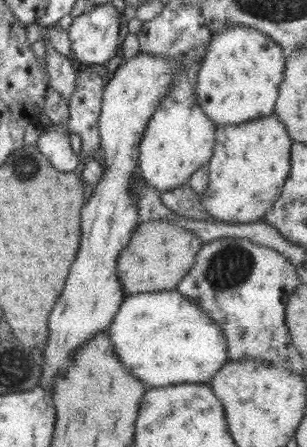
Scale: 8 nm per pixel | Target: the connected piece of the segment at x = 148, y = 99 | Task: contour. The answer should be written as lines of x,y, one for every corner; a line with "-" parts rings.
139,52
134,56
134,59
130,58
118,66
114,77
106,84
99,117
100,146
106,162
102,166
102,179
96,186
89,188
90,198
86,200
81,209
82,240
80,240
80,250
78,250
76,260
70,268
64,292
60,294
54,310
51,310
49,314
49,335
40,355
41,369
43,370
40,385
46,390
53,390
53,379
63,368
71,365
74,353
83,344
92,340
93,336
112,324
123,298
127,296
117,279
115,268
120,251
128,246
132,232
138,226
139,208
137,198
133,196
133,190
140,184
148,186
139,173
139,144
150,118
162,105
163,98
169,93
170,87
174,85
174,73
176,71
178,71
178,66
164,60
162,56
150,56
150,54

